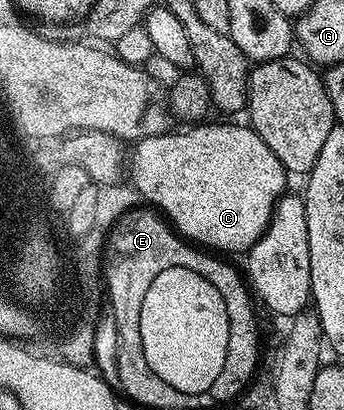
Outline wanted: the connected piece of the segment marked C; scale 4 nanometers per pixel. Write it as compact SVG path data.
M195 123L184 133L171 133L172 131L164 131L154 135L140 137L134 142L132 151L129 153L129 177L131 173L130 184L133 186L134 192L139 193L150 203L188 242L198 243L200 246L206 247L211 251L218 251L223 255L231 255L227 253L246 254L247 250L252 249L257 243L257 239L264 230L267 229L268 222L271 221L271 212L275 209L276 202L280 197L284 196L285 190L288 188L287 180L289 174L284 169L283 164L277 159L277 155L273 155L273 151L269 151L269 147L256 135L254 129L243 125L205 125L206 123Z

